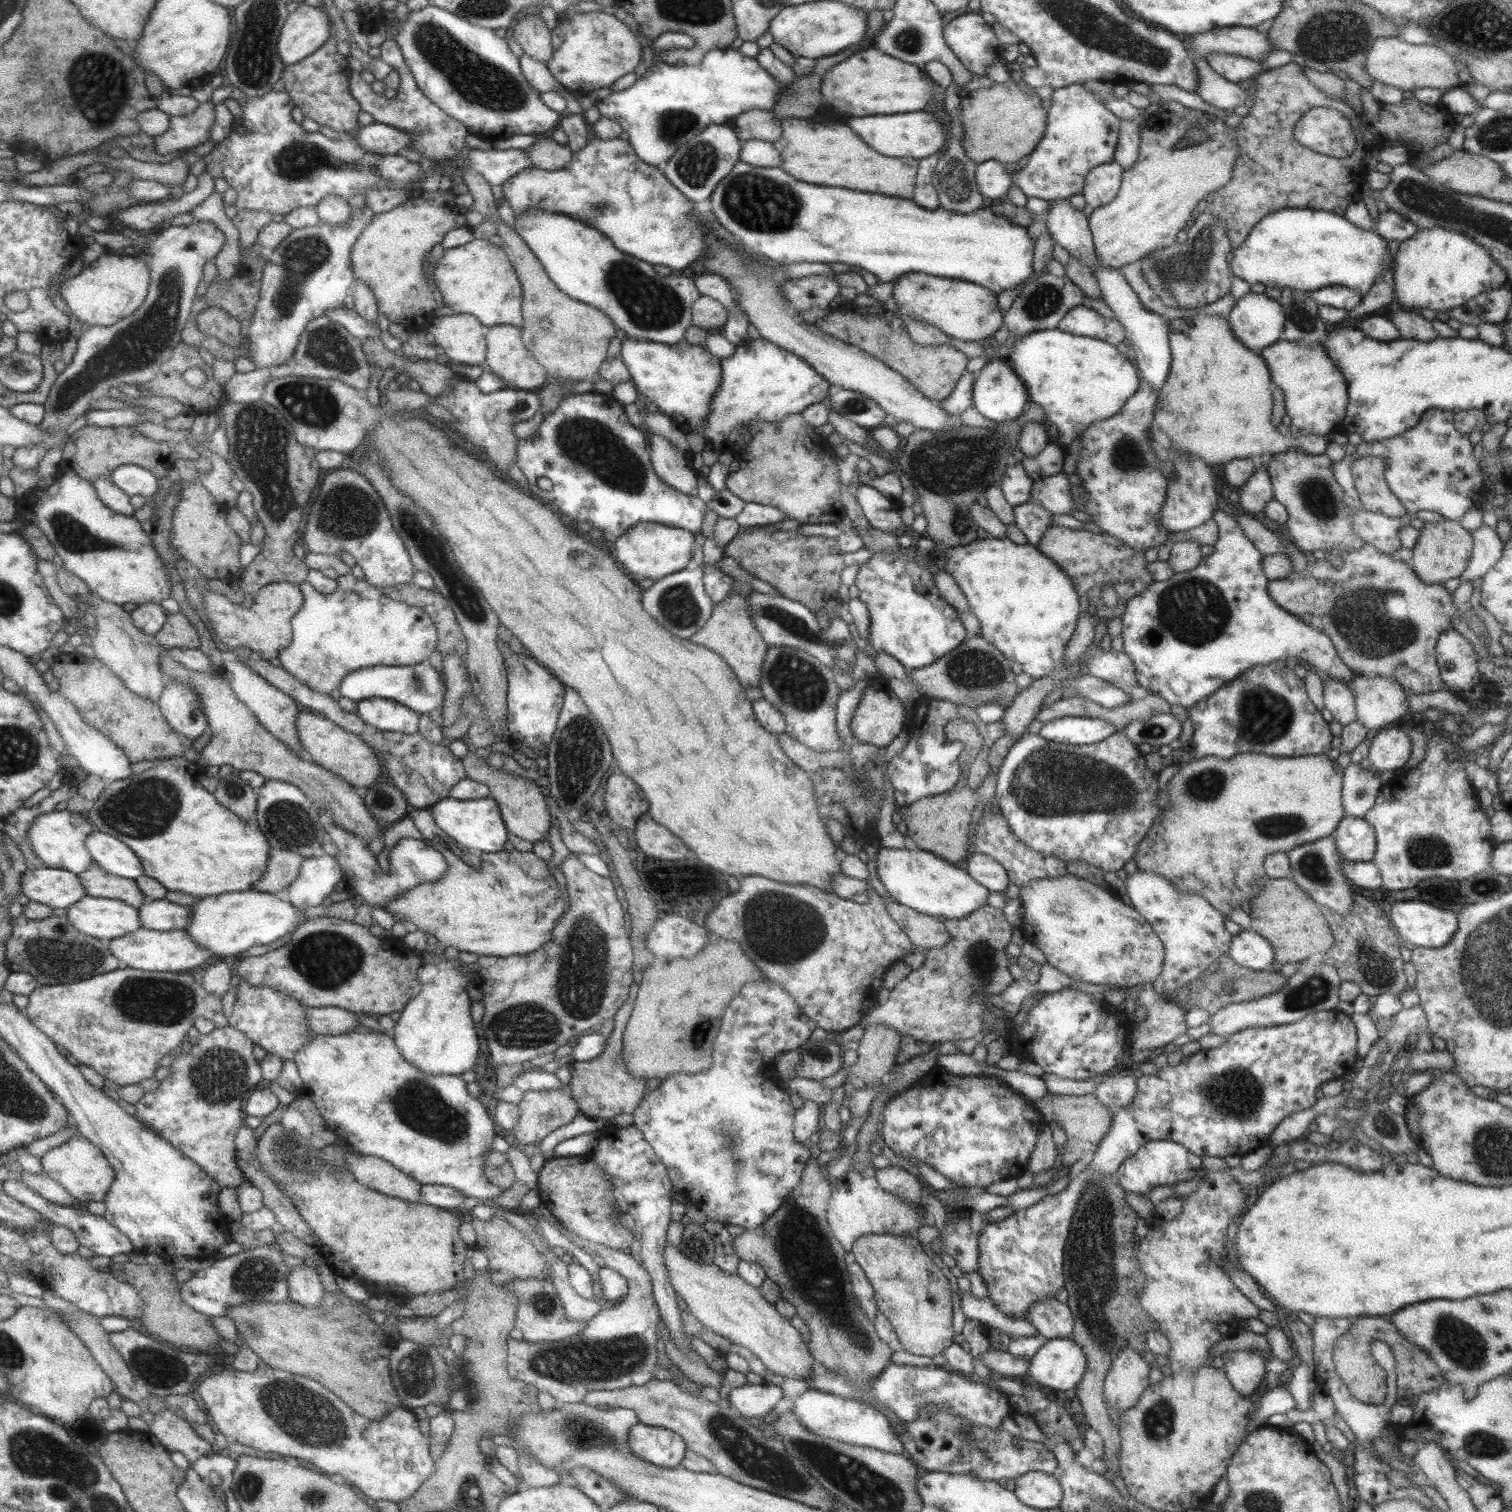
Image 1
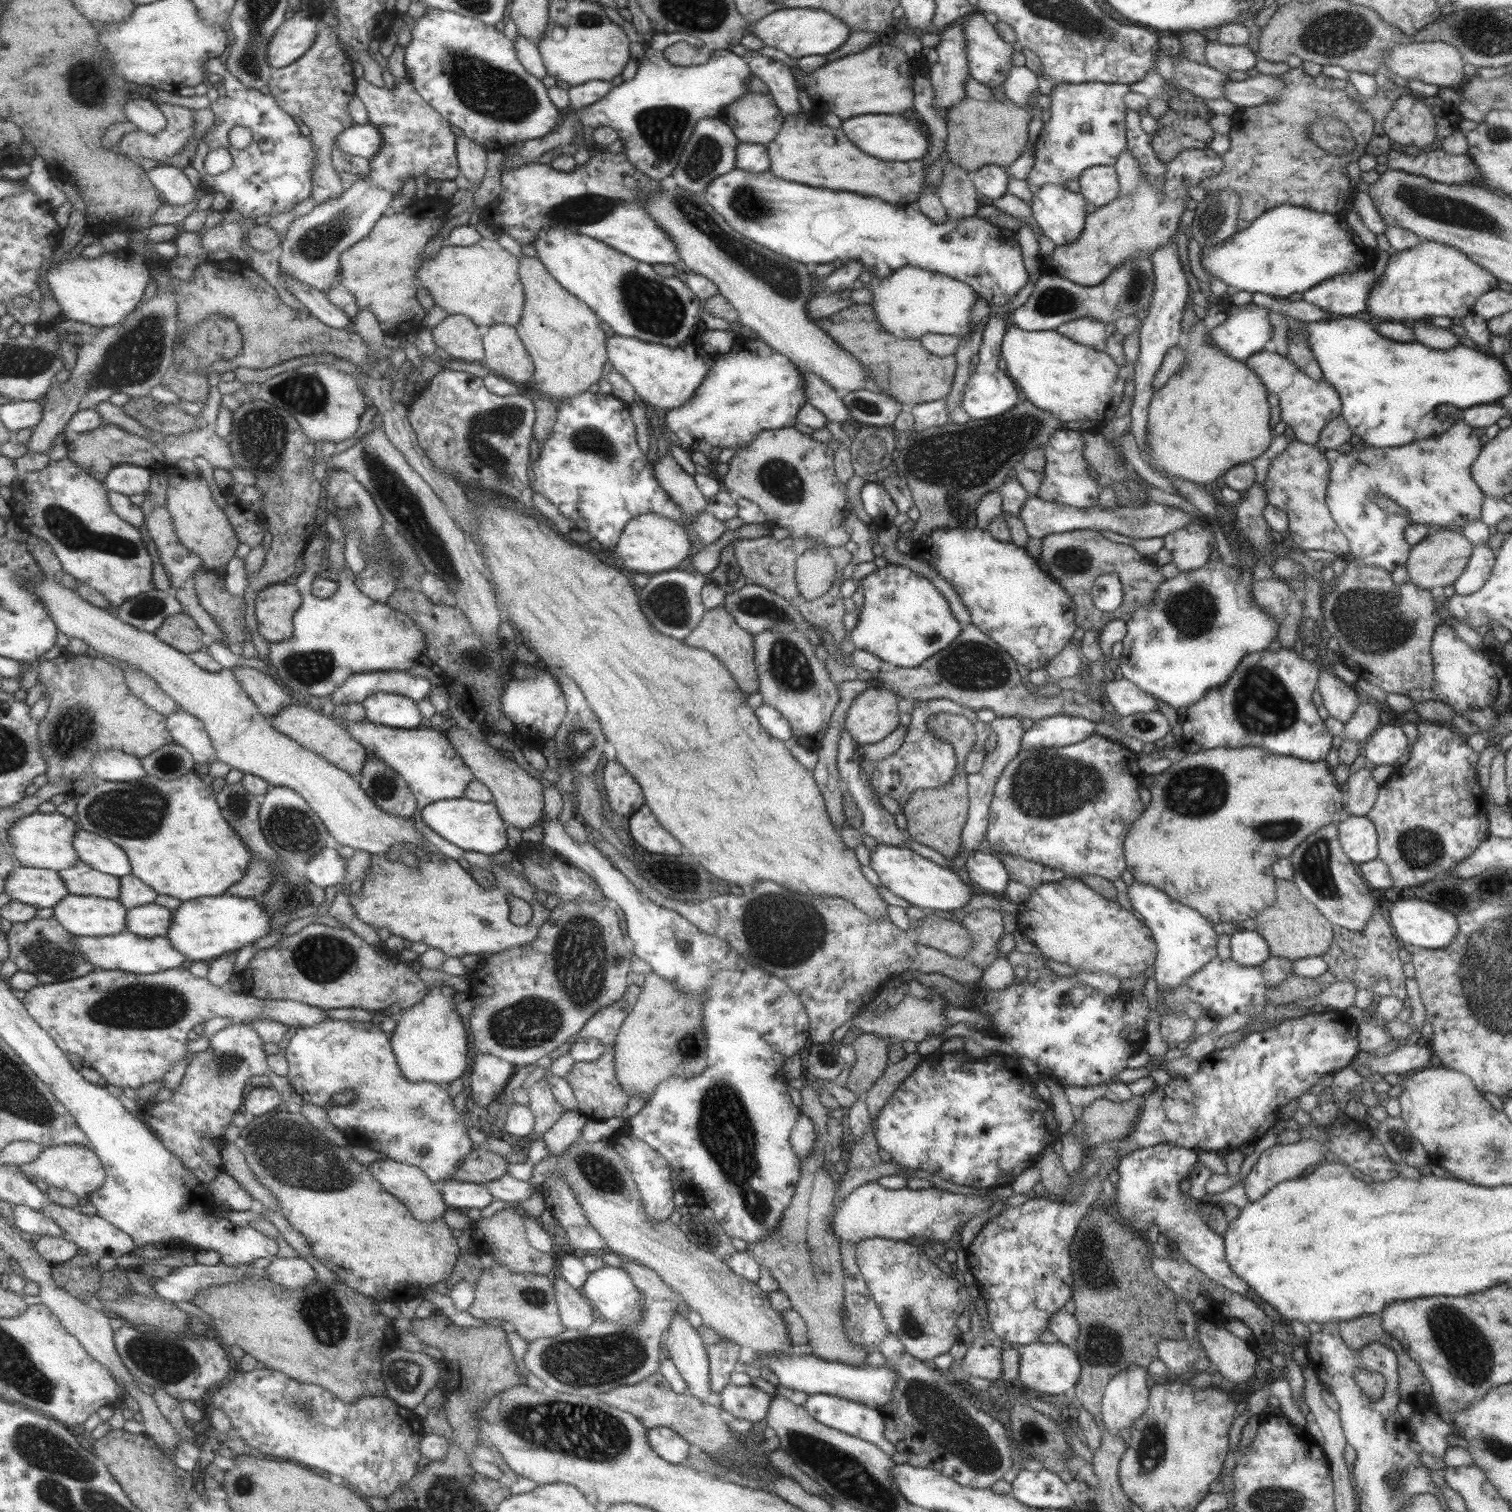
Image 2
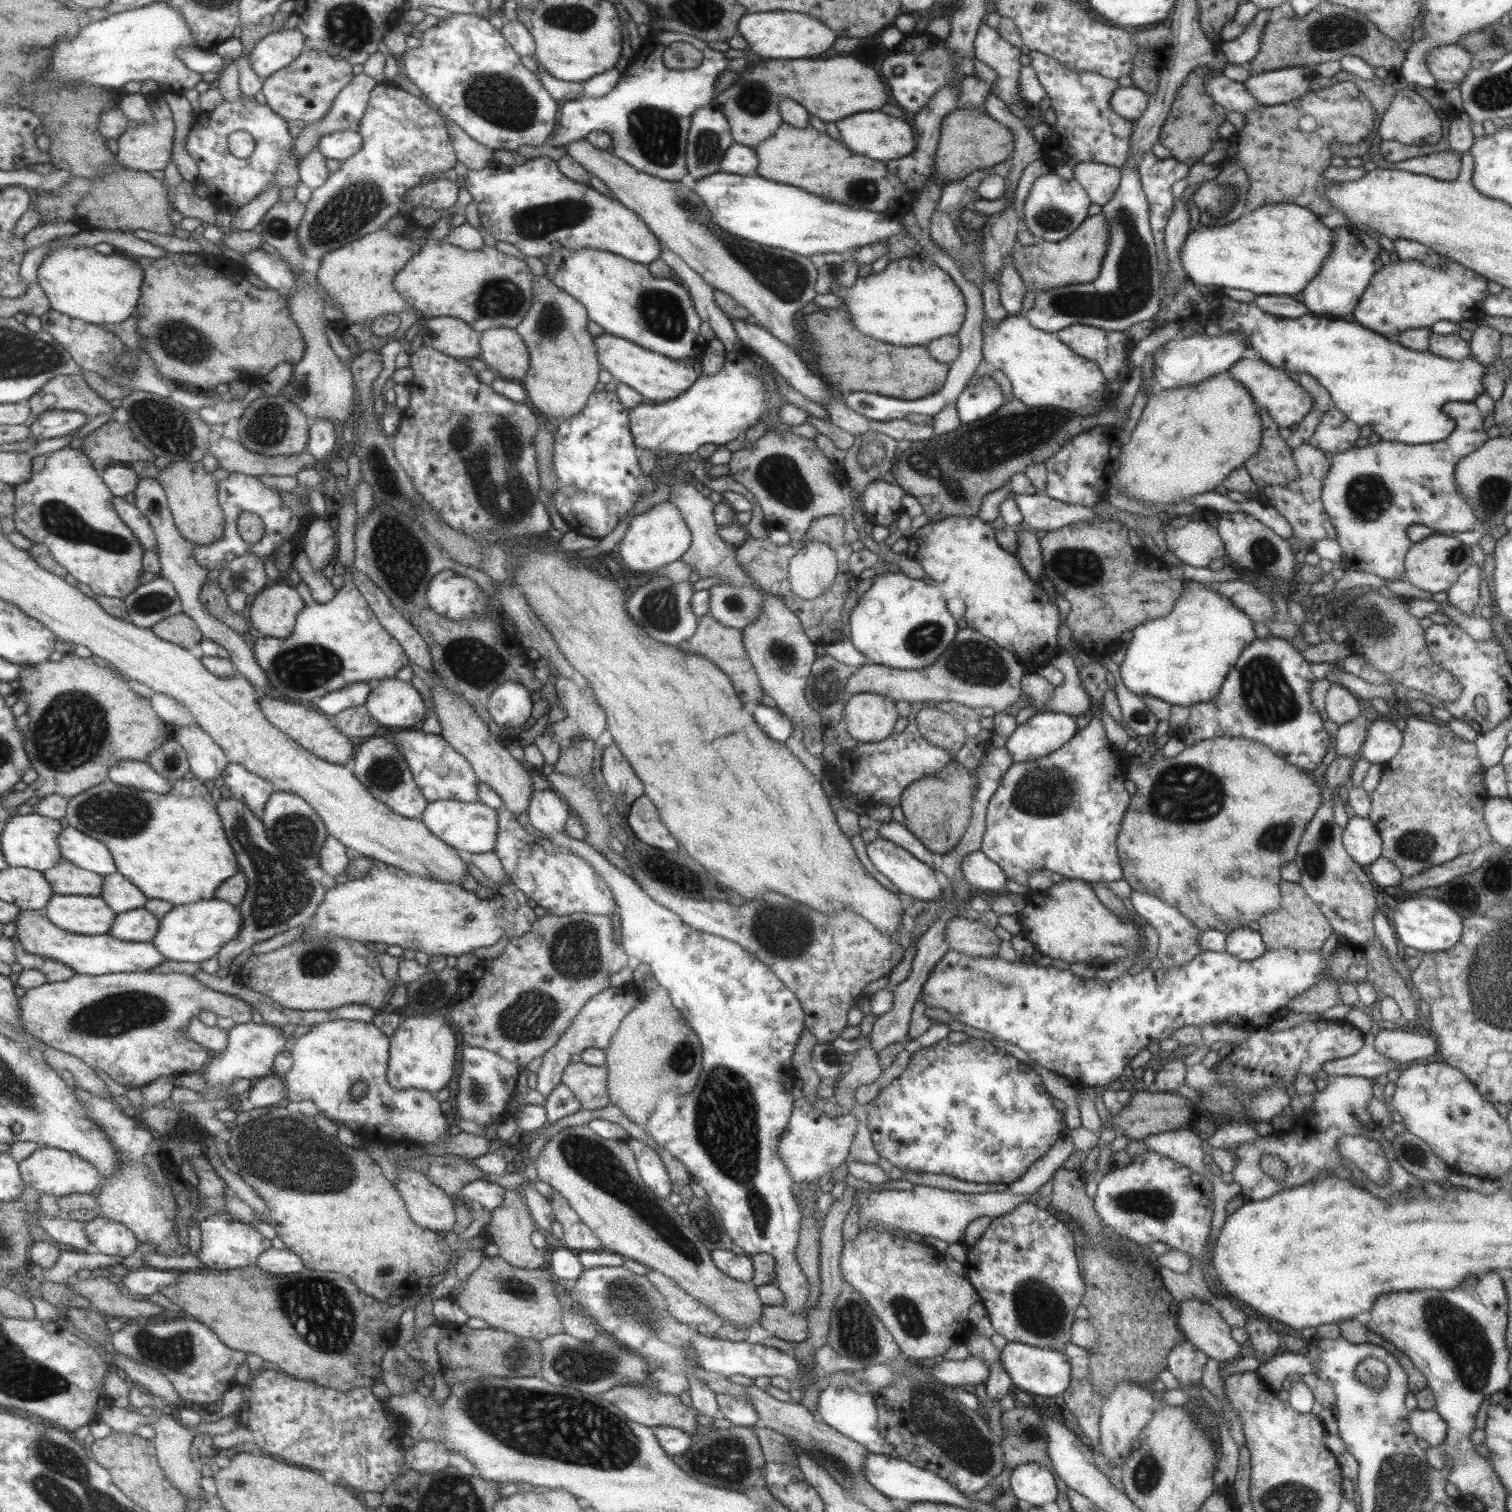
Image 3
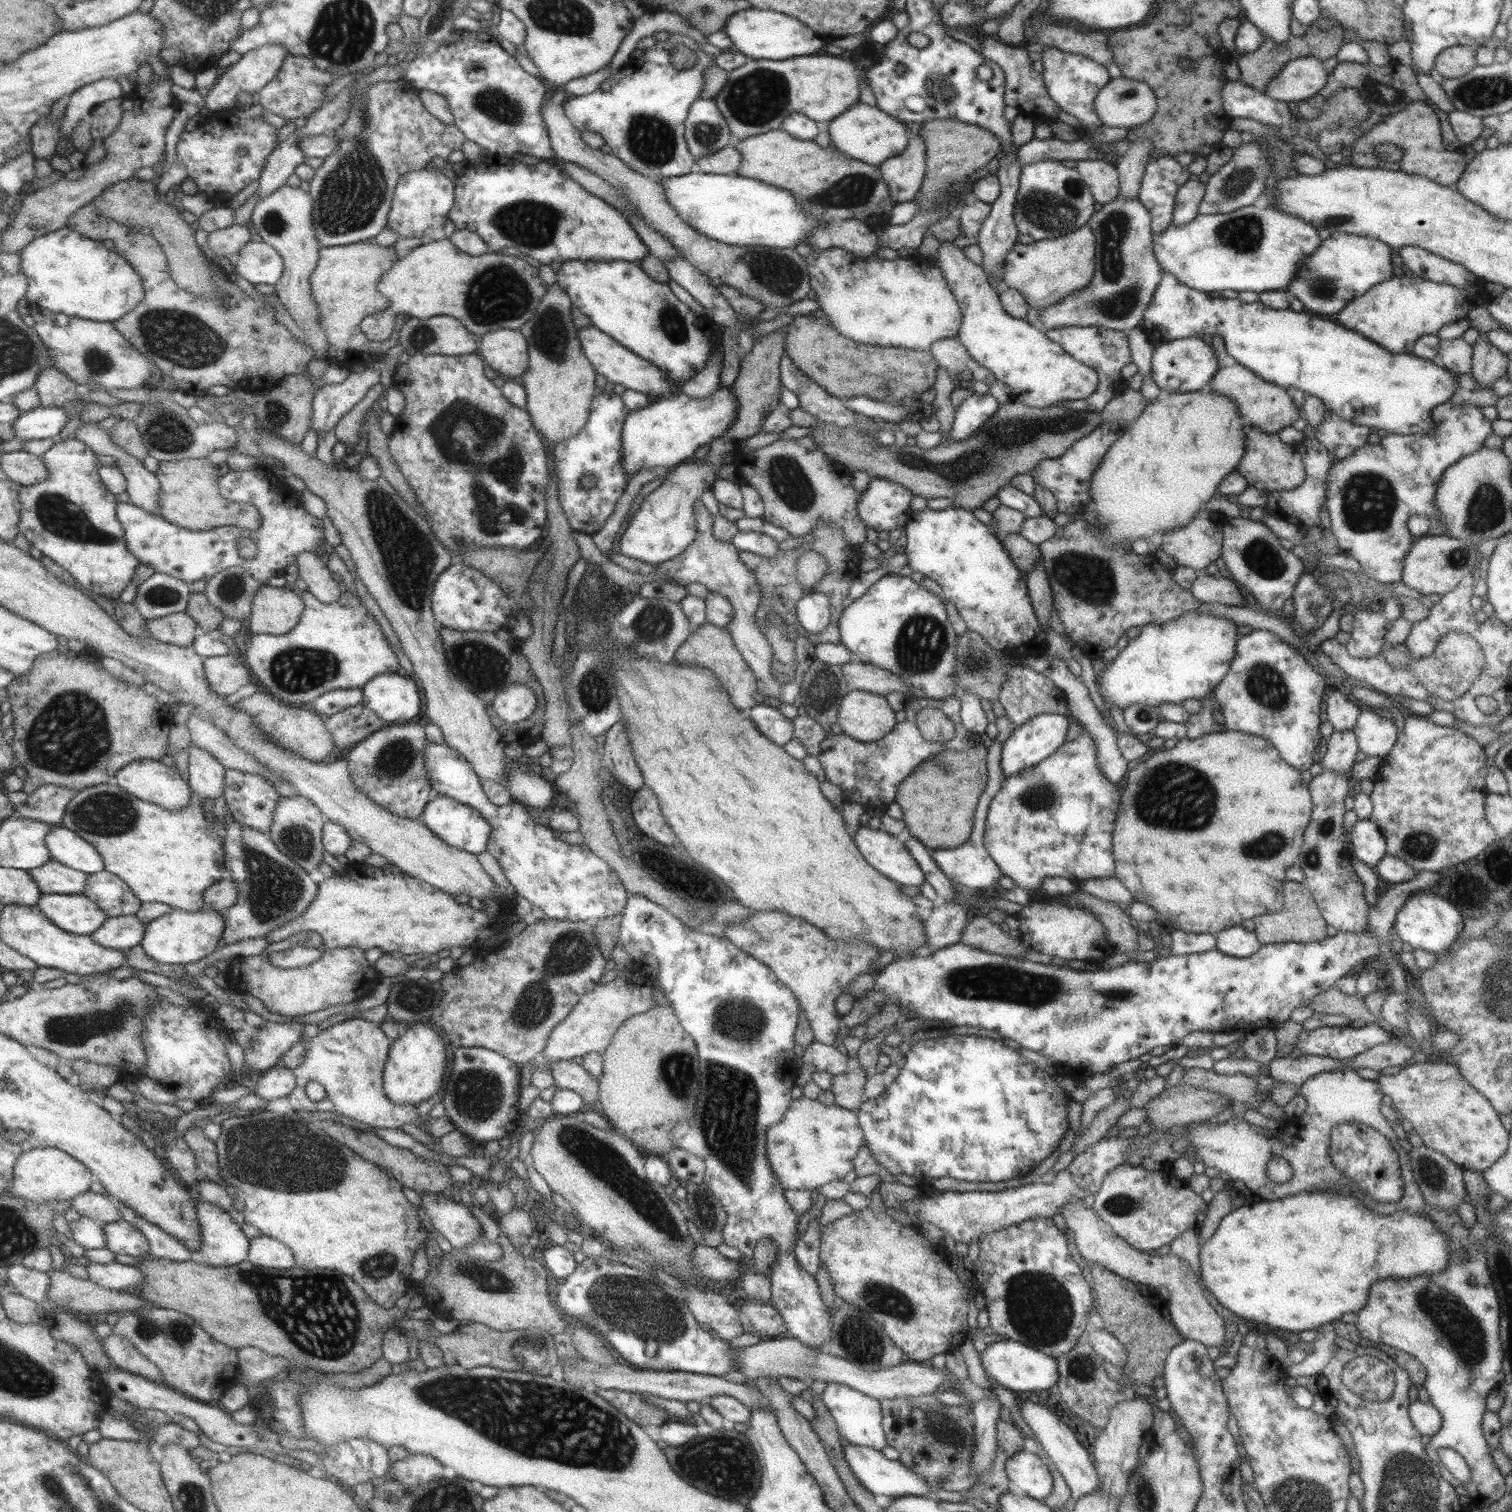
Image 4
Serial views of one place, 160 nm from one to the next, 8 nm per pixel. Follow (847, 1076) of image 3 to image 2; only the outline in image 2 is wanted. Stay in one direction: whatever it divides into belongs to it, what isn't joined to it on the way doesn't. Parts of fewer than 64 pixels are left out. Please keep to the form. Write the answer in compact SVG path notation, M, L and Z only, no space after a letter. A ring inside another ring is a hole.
M861 1033L853 1039L855 1062L849 1071L845 1088L854 1092L858 1098L863 1098L866 1090L877 1080L889 1062L887 1046L873 1033Z

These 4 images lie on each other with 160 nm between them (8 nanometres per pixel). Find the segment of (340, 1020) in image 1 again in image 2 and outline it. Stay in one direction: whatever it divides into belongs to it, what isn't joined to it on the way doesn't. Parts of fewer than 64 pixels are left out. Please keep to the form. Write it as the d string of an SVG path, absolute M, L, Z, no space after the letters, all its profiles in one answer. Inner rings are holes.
M173 968L173 970L166 970L155 974L135 974L134 972L126 972L123 970L103 970L95 969L85 976L80 976L74 980L67 980L65 982L57 984L40 984L35 986L33 990L26 992L24 1003L28 1008L31 1016L56 1040L56 1043L66 1052L77 1054L86 1060L91 1068L98 1070L107 1080L109 1085L115 1085L121 1088L141 1088L146 1084L163 1080L167 1072L171 1072L171 1068L179 1062L179 1060L185 1060L188 1055L192 1055L189 1052L189 1032L197 1026L202 1025L206 1020L215 1019L219 1017L228 1017L232 1021L239 1023L253 1022L254 1020L276 1020L282 1022L288 1026L293 1026L296 1029L312 1027L328 1018L328 1009L319 1008L317 1006L311 1006L299 1001L284 1001L275 999L260 999L253 995L248 995L245 991L242 994L235 994L226 988L217 987L213 985L208 978L198 978L193 976L189 970L183 970L183 968Z

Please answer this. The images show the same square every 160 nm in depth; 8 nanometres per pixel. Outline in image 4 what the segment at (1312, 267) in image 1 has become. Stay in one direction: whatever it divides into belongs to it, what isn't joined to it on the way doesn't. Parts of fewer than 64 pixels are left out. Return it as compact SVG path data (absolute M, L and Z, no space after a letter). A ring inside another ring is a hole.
M1253 205L1238 208L1225 214L1203 215L1197 213L1187 224L1169 224L1163 232L1153 234L1153 257L1162 271L1175 276L1185 287L1199 292L1213 290L1241 290L1259 293L1265 290L1286 290L1289 282L1299 272L1299 264L1305 260L1322 240L1317 229L1297 217L1285 215L1272 206L1256 208Z

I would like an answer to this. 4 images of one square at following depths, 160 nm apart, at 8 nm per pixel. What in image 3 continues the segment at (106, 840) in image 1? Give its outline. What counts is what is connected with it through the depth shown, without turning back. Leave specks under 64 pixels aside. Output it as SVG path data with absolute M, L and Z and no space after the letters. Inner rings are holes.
M66 826L61 831L59 845L63 857L81 868L103 876L118 871L109 847L78 828Z

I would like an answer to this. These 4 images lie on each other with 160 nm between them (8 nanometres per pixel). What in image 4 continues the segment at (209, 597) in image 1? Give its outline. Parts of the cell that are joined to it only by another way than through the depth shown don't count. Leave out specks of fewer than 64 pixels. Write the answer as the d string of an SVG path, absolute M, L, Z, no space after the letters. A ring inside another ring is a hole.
M261 585L252 606L250 630L255 635L287 634L300 623L305 610L303 596L293 587Z

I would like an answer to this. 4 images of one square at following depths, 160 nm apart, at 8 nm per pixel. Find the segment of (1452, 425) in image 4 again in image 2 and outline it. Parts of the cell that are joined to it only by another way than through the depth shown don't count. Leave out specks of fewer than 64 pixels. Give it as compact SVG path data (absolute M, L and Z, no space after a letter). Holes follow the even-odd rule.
M1451 405L1436 410L1435 418L1445 416L1454 419L1455 422L1435 439L1415 440L1410 444L1385 448L1361 444L1345 453L1338 452L1336 449L1322 450L1329 465L1329 484L1326 486L1325 503L1333 522L1346 536L1349 545L1347 557L1356 558L1367 566L1391 572L1397 566L1403 566L1406 563L1409 549L1412 547L1404 541L1404 528L1408 524L1436 524L1440 528L1458 530L1465 524L1478 520L1484 494L1473 482L1469 467L1477 458L1482 445L1479 442L1477 430L1467 426L1462 419L1463 411L1464 409ZM1370 492L1378 492L1381 496L1387 497L1395 502L1399 509L1406 510L1406 513L1383 512L1377 504L1369 500L1367 495Z

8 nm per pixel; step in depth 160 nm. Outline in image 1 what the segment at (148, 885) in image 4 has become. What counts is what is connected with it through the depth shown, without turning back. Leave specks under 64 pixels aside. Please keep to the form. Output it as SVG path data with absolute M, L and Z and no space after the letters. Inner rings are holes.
M181 756L168 758L145 773L107 783L85 815L95 830L106 832L129 845L140 857L145 875L156 878L170 891L203 898L249 891L267 870L272 850L269 838L265 837L263 830L251 828L245 820L239 820L240 816L225 808L214 792L203 788L200 774L198 762L189 762Z

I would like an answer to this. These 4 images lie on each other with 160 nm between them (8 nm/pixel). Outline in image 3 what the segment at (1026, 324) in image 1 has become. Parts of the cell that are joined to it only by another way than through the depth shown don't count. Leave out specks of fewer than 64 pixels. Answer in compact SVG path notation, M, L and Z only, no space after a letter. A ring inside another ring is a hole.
M1137 169L1120 170L1117 190L1100 210L1100 215L1105 217L1109 239L1097 278L1089 283L1039 291L1031 309L1024 313L1029 324L1035 328L1056 333L1072 324L1084 324L1106 331L1122 332L1137 322L1151 320L1159 310L1163 294L1148 220L1148 202Z

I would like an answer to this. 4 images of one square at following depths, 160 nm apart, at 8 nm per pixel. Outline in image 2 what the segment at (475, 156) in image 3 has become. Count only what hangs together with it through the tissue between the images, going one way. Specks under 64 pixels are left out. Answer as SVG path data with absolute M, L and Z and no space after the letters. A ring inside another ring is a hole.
M465 135L456 136L454 143L458 172L473 183L474 190L479 186L479 182L485 174L487 150L480 144L469 140Z

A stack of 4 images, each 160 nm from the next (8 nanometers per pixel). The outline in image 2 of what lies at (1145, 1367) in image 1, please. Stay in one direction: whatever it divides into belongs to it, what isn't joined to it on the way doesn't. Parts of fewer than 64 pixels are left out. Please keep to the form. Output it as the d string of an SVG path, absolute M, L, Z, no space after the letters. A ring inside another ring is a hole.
M1130 1364L1125 1370L1118 1372L1105 1385L1100 1402L1101 1421L1104 1427L1114 1436L1119 1436L1119 1432L1123 1428L1129 1429L1147 1408L1149 1389L1145 1380L1148 1376L1147 1369L1139 1368L1136 1364Z

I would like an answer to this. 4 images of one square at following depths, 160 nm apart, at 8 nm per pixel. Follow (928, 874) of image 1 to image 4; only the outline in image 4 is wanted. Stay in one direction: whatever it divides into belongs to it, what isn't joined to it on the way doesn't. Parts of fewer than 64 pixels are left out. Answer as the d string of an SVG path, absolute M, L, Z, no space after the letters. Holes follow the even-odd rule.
M859 825L857 832L853 834L852 840L857 850L862 854L862 858L867 861L867 864L878 870L889 880L897 884L903 884L903 886L916 887L924 881L923 871L918 867L915 859L909 854L904 844L899 842L896 837L884 832L883 828L871 830L867 826Z

